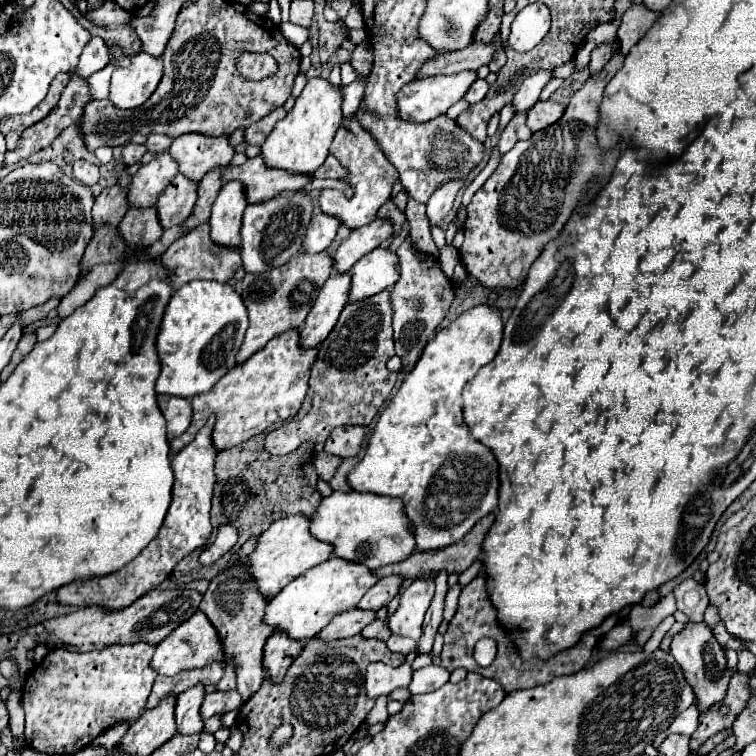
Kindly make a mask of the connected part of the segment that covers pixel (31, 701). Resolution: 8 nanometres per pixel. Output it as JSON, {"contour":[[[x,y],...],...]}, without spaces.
{"contour":[[[136,643],[112,645],[108,649],[90,653],[74,653],[68,649],[50,651],[42,659],[42,663],[28,675],[22,689],[22,707],[26,711],[26,743],[38,753],[74,755],[86,745],[90,745],[92,739],[96,739],[114,723],[136,719],[142,713],[152,683],[156,679],[156,671],[152,671],[148,665],[154,655],[154,649],[154,645]]]}

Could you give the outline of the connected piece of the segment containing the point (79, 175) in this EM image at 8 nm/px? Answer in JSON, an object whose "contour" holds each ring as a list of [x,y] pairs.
{"contour":[[[76,161],[74,163],[74,179],[78,179],[82,185],[94,185],[98,183],[98,167],[90,161]]]}

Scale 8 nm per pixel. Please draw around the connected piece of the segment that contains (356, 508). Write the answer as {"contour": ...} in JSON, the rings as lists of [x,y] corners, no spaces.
{"contour":[[[334,491],[332,495],[322,497],[320,505],[310,515],[310,533],[318,541],[330,543],[336,557],[366,565],[368,569],[398,563],[414,551],[414,535],[408,529],[408,517],[402,501],[374,493]]]}

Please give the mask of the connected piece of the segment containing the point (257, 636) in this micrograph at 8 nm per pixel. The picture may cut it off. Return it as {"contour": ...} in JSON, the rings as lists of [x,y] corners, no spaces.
{"contour":[[[242,557],[236,565],[224,569],[210,581],[210,587],[200,603],[200,611],[208,617],[208,621],[218,631],[218,637],[224,647],[224,659],[230,661],[232,657],[236,665],[238,693],[244,697],[244,701],[248,701],[248,697],[252,697],[264,681],[262,651],[266,639],[274,633],[274,629],[268,629],[268,625],[262,623],[262,615],[268,601],[256,591],[256,585],[252,585],[252,581],[246,581],[246,573],[242,571],[244,561],[246,557]]]}

